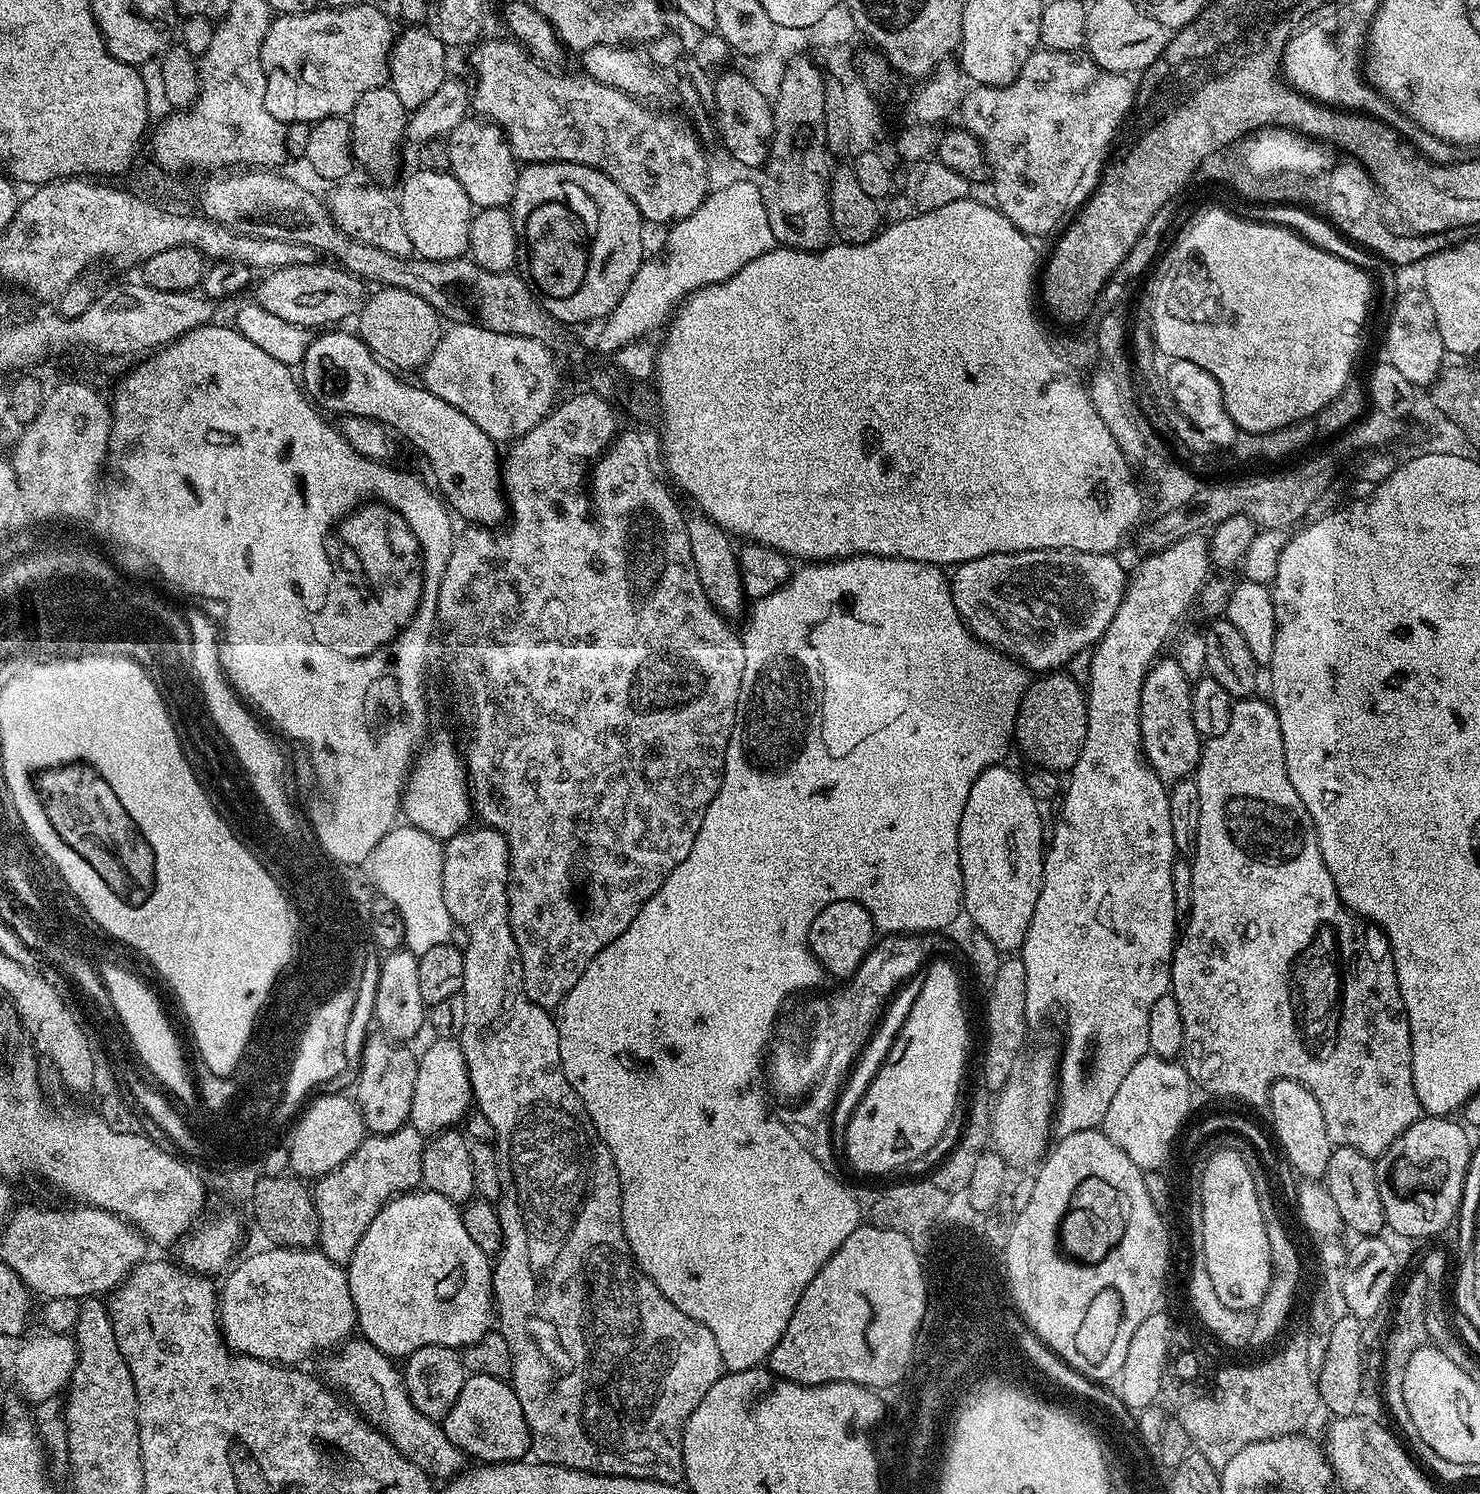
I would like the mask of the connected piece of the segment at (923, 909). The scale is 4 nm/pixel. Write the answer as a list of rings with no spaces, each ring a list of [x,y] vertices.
[[[845,556],[827,562],[808,562],[793,571],[792,577],[784,583],[784,587],[774,590],[774,594],[755,601],[751,605],[746,616],[748,625],[742,628],[742,639],[746,650],[746,670],[742,674],[742,690],[738,694],[738,702],[736,703],[736,721],[732,727],[732,737],[728,743],[726,758],[724,759],[724,779],[720,782],[720,789],[714,798],[714,802],[710,802],[710,806],[706,810],[706,818],[702,818],[702,830],[698,830],[698,838],[694,838],[694,846],[687,858],[673,870],[670,878],[666,878],[663,886],[646,901],[640,913],[634,918],[634,922],[630,922],[628,929],[592,959],[590,966],[586,966],[584,976],[578,978],[578,982],[574,982],[574,986],[564,995],[564,1001],[560,1003],[559,1008],[555,1009],[554,1012],[556,1029],[558,1030],[558,1054],[562,1062],[562,1074],[566,1074],[566,1082],[570,1082],[570,1086],[578,1094],[590,1122],[594,1122],[594,1126],[598,1130],[600,1140],[610,1150],[610,1154],[614,1158],[614,1166],[620,1175],[622,1226],[624,1227],[624,1237],[627,1238],[632,1251],[632,1257],[636,1259],[637,1266],[658,1286],[658,1290],[662,1290],[662,1294],[666,1294],[666,1298],[670,1298],[670,1302],[674,1302],[674,1306],[678,1306],[678,1310],[682,1310],[682,1314],[702,1322],[702,1326],[706,1326],[706,1330],[710,1330],[710,1334],[714,1334],[714,1338],[718,1342],[718,1350],[722,1354],[722,1362],[729,1372],[741,1372],[747,1368],[755,1368],[767,1361],[768,1355],[774,1350],[774,1346],[778,1346],[779,1338],[782,1336],[781,1329],[788,1321],[789,1312],[792,1312],[792,1306],[796,1302],[796,1297],[800,1296],[801,1288],[804,1288],[804,1285],[808,1283],[809,1277],[812,1277],[812,1273],[816,1272],[816,1268],[820,1267],[821,1261],[826,1256],[832,1256],[838,1250],[838,1246],[842,1246],[842,1242],[846,1242],[846,1238],[850,1238],[850,1234],[854,1234],[854,1230],[861,1227],[862,1224],[860,1211],[853,1193],[849,1189],[844,1189],[845,1185],[840,1180],[833,1183],[822,1172],[804,1172],[804,1174],[798,1172],[796,1174],[796,1166],[792,1166],[792,1162],[788,1162],[790,1166],[784,1168],[784,1170],[788,1170],[788,1174],[782,1172],[782,1168],[780,1168],[782,1154],[766,1152],[762,1148],[764,1124],[766,1124],[764,1120],[768,1120],[768,1124],[774,1124],[774,1126],[768,1126],[768,1146],[770,1146],[770,1142],[774,1142],[774,1138],[770,1138],[770,1134],[774,1136],[774,1132],[784,1132],[789,1125],[778,1118],[764,1116],[764,1107],[757,1103],[756,1098],[752,1098],[750,1092],[746,1092],[747,1079],[756,1070],[761,1041],[764,1040],[765,1032],[768,1032],[769,1020],[772,1020],[772,1014],[776,1011],[776,1006],[780,1003],[781,997],[784,996],[784,993],[788,993],[789,989],[797,988],[799,985],[812,984],[814,981],[815,970],[818,965],[811,952],[808,951],[810,926],[814,922],[814,918],[818,918],[818,914],[822,914],[822,910],[826,906],[830,906],[830,902],[838,902],[849,898],[859,899],[864,909],[872,915],[872,923],[884,934],[939,933],[941,930],[946,929],[944,927],[947,924],[954,923],[956,915],[961,915],[964,902],[958,830],[962,822],[962,810],[966,810],[966,798],[970,798],[970,786],[974,786],[978,774],[982,774],[994,764],[1001,763],[1005,759],[1003,756],[1007,754],[1008,747],[1013,747],[1014,744],[1016,715],[1020,709],[1020,700],[1030,683],[1029,669],[1025,668],[1019,660],[1013,660],[1008,653],[1001,652],[1000,649],[992,647],[991,644],[983,644],[978,637],[973,636],[972,632],[964,625],[964,619],[960,617],[954,606],[952,586],[946,572],[944,576],[944,572],[943,567],[934,564],[923,564],[913,560],[895,560],[885,556]]]

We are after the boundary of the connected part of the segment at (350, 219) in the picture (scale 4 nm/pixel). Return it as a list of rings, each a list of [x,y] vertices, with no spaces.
[[[342,182],[333,185],[333,188],[326,196],[326,207],[333,221],[348,236],[360,239],[363,244],[370,246],[378,246],[380,250],[394,257],[402,257],[411,259],[415,252],[413,250],[413,242],[410,236],[406,234],[406,226],[402,220],[401,208],[399,201],[378,189],[374,184],[366,186],[364,184],[352,184],[353,182]]]

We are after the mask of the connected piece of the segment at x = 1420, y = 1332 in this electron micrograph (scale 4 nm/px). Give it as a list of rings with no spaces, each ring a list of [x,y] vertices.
[[[1413,1271],[1413,1276],[1409,1278],[1408,1285],[1404,1288],[1404,1293],[1400,1296],[1396,1308],[1391,1313],[1392,1326],[1389,1330],[1388,1339],[1384,1343],[1384,1368],[1382,1383],[1384,1382],[1384,1400],[1388,1403],[1388,1412],[1392,1415],[1392,1420],[1404,1431],[1403,1439],[1407,1445],[1420,1444],[1422,1434],[1418,1434],[1414,1422],[1410,1422],[1410,1414],[1406,1414],[1406,1398],[1402,1398],[1402,1378],[1406,1375],[1406,1365],[1410,1362],[1414,1350],[1425,1347],[1429,1343],[1426,1334],[1426,1323],[1423,1322],[1423,1301],[1424,1290],[1426,1288],[1426,1278],[1419,1272]]]

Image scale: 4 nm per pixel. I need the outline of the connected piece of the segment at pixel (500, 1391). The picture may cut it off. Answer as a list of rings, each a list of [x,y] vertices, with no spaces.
[[[469,1375],[454,1406],[442,1421],[446,1438],[464,1452],[465,1457],[484,1464],[511,1464],[520,1462],[529,1455],[532,1435],[522,1414],[522,1402],[508,1380],[489,1376]]]

